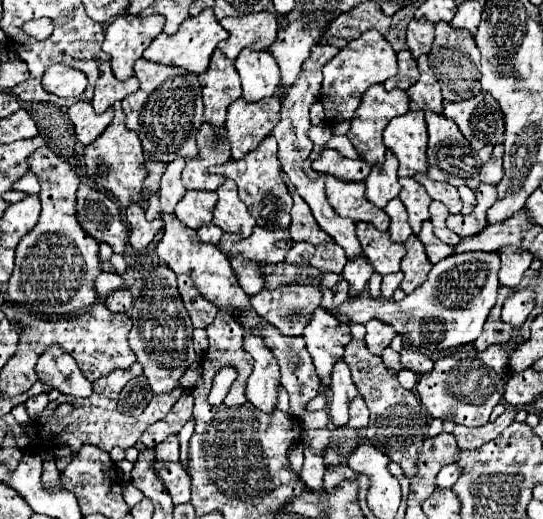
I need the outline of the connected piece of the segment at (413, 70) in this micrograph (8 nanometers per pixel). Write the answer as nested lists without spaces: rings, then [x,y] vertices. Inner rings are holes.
[[[403,50],[397,54],[399,60],[399,74],[393,76],[391,80],[387,80],[383,86],[385,90],[393,90],[393,88],[401,88],[401,90],[409,90],[409,86],[413,86],[419,80],[419,70],[417,70],[417,62],[413,60],[409,50]]]

